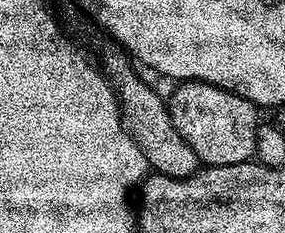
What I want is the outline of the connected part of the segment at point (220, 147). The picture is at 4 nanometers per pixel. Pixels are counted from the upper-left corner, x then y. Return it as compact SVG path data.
M185 81L174 86L167 101L173 127L193 147L204 166L232 165L252 160L257 153L257 131L260 110L249 99L225 91L204 81Z

